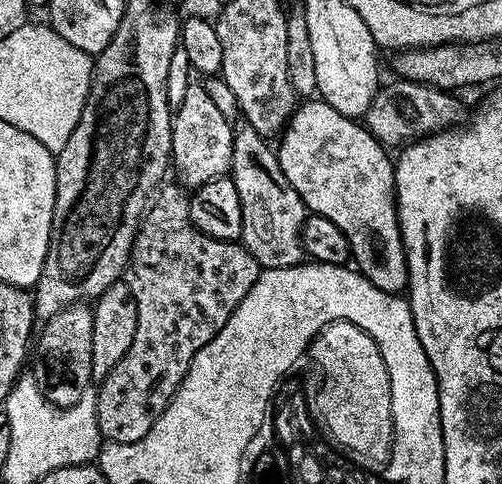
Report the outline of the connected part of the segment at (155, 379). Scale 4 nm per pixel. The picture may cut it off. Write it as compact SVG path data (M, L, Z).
M176 181L162 182L159 190L152 196L145 214L141 217L141 225L137 229L137 236L133 238L133 252L129 254L129 265L125 268L123 276L124 283L131 289L131 297L135 297L135 309L137 310L135 341L131 341L131 349L127 349L123 361L119 361L119 365L115 365L115 369L111 369L111 373L107 373L107 377L100 380L99 386L96 388L98 423L102 440L111 443L130 443L131 441L139 441L139 437L147 437L151 425L155 425L155 421L163 413L163 409L167 409L167 405L175 397L183 377L187 377L187 373L191 369L191 361L195 361L195 353L199 353L199 349L203 349L203 345L207 345L216 337L219 329L223 329L223 325L227 325L231 313L237 308L239 301L243 301L243 297L247 297L251 285L255 285L255 281L261 276L262 270L262 267L255 261L255 257L251 257L249 250L241 246L240 242L216 239L202 233L189 220L189 195L186 188Z

